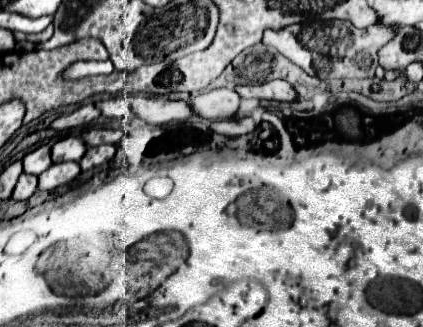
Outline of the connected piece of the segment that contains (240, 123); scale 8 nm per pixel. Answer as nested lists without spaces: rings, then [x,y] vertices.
[[[229,118],[229,120],[211,122],[209,128],[223,136],[241,136],[253,132],[257,128],[257,122],[253,122],[251,118]]]

